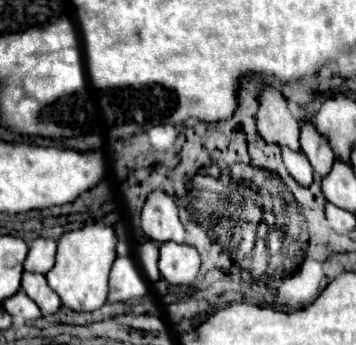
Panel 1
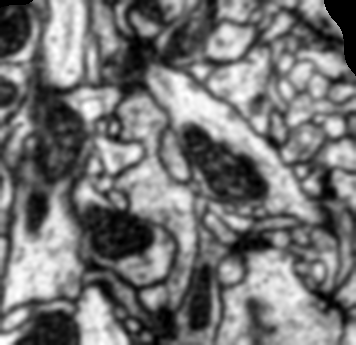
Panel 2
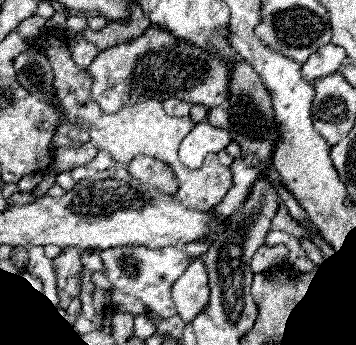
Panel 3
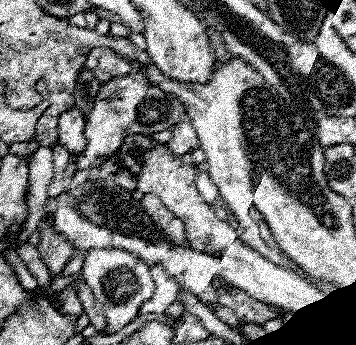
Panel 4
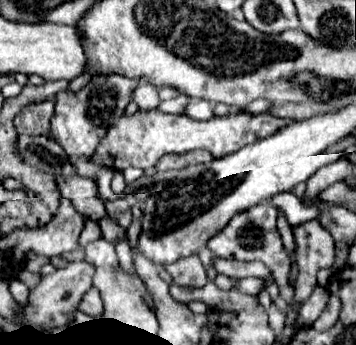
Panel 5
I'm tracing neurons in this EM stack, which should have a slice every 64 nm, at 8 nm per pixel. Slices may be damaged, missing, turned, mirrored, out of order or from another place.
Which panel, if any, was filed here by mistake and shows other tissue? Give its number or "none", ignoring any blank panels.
1

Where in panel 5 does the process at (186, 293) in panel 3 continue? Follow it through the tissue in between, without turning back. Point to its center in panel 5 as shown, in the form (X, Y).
(315, 247)

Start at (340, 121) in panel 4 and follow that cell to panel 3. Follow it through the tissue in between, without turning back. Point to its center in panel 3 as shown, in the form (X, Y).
(325, 62)

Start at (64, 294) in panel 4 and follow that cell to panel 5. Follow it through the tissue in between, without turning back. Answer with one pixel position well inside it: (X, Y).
(253, 286)

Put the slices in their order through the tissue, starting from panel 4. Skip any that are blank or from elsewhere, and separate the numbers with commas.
4, 5, 2, 3

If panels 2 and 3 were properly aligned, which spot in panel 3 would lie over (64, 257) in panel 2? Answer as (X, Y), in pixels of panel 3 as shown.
(173, 28)

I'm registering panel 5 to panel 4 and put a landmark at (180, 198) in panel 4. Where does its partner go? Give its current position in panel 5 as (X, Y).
(184, 137)

